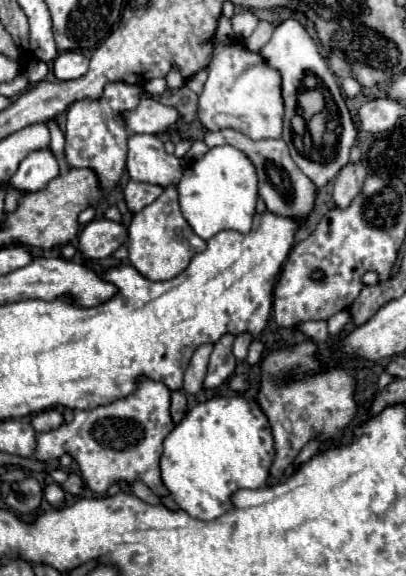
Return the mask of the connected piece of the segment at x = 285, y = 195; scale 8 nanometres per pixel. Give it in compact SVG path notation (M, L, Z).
M221 129L221 131L207 131L203 141L209 147L217 147L217 145L233 145L237 149L241 149L251 163L257 169L257 177L259 177L259 195L265 201L267 209L277 213L277 215L285 215L285 217L295 217L295 219L307 219L313 211L315 205L315 195L317 195L317 187L313 185L313 181L309 181L309 177L295 165L295 161L289 155L289 149L285 145L283 139L267 139L267 141L253 141L249 137L245 137L239 131L233 129Z

